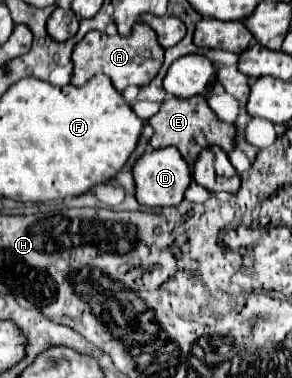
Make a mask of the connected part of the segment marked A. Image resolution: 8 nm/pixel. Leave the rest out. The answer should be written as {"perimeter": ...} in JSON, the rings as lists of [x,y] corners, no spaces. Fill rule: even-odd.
{"perimeter":[[[138,22],[130,36],[120,34],[106,36],[104,32],[88,32],[76,44],[72,52],[72,62],[74,62],[74,78],[72,78],[74,86],[84,86],[92,76],[106,74],[114,82],[114,88],[124,92],[128,86],[146,86],[152,82],[152,78],[164,64],[164,48],[158,44],[156,32],[148,24]],[[146,50],[150,52],[150,58],[142,56],[142,52]]]}

